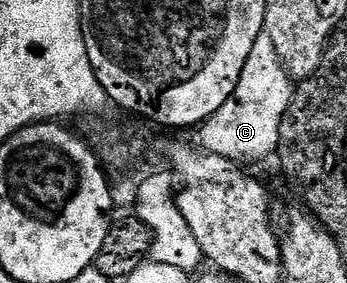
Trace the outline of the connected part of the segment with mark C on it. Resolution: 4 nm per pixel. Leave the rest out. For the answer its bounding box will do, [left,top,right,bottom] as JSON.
[200,31,295,164]

